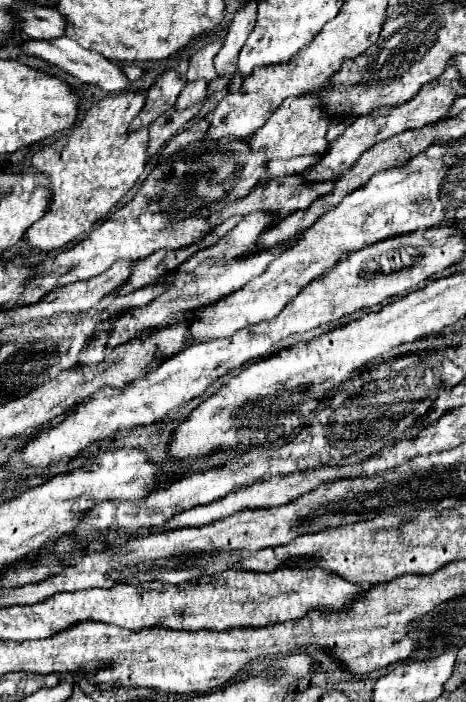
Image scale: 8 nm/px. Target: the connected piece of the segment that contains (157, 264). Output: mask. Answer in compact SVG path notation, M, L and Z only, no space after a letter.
M186 248L174 250L174 252L158 250L158 252L150 254L148 258L138 260L138 268L134 268L134 276L122 288L118 288L118 292L112 292L112 296L124 296L124 294L140 290L148 284L154 284L162 276L174 272L188 258L190 258L190 254L186 252Z

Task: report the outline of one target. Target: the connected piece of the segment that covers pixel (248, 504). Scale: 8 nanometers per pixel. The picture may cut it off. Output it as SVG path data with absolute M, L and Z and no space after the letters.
M306 470L306 472L296 472L296 474L290 474L290 476L274 476L274 478L270 478L270 480L262 480L262 482L256 482L256 484L252 484L252 486L234 490L234 492L230 492L228 496L216 500L216 502L210 502L210 504L192 508L190 512L180 512L178 516L172 516L170 520L166 520L166 524L162 526L162 530L188 528L188 526L204 526L204 524L210 524L210 522L214 522L214 520L228 518L228 516L232 516L234 512L244 510L244 508L282 506L282 504L286 504L286 502L290 502L290 500L296 500L296 498L302 496L304 492L310 492L310 488L314 486L314 484L312 484L312 474L314 474L314 472Z

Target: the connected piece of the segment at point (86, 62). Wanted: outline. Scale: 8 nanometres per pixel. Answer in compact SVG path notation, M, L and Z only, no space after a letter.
M54 38L54 40L24 40L22 44L22 52L26 56L34 56L34 58L42 58L44 62L52 64L52 66L58 66L60 70L64 70L66 74L78 78L80 82L84 84L92 84L92 86L98 86L106 92L124 92L126 86L128 86L128 78L122 74L120 66L106 60L102 54L98 52L90 52L82 46L78 46L74 40L70 38Z

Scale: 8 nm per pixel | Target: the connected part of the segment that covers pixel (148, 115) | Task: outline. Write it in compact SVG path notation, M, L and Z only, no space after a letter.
M182 60L176 68L164 72L152 82L152 86L148 88L148 98L142 112L130 122L132 132L142 126L148 126L162 112L170 110L176 104L176 98L186 84L186 72L188 72L188 60Z

